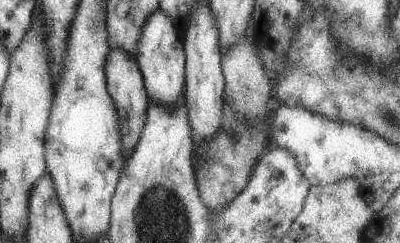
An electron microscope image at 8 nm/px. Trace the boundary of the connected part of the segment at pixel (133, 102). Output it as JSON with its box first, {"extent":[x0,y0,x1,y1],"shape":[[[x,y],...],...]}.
{"extent":[104,47,147,165],"shape":[[[110,47],[104,63],[105,89],[113,102],[113,107],[117,112],[117,121],[119,121],[119,143],[123,151],[123,165],[127,157],[133,153],[133,147],[137,145],[143,123],[145,123],[145,111],[147,111],[147,94],[143,83],[143,76],[133,57],[129,57],[125,51]]]}

